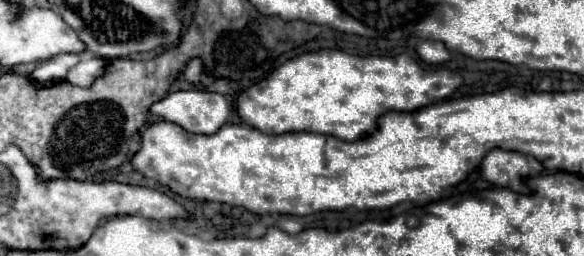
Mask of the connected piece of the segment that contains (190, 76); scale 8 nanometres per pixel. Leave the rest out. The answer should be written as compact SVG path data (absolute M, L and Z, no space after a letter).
M193 59L193 61L189 61L189 65L187 65L187 69L185 69L183 75L185 75L185 79L187 79L189 83L197 85L199 79L201 79L201 69L203 69L201 59Z

